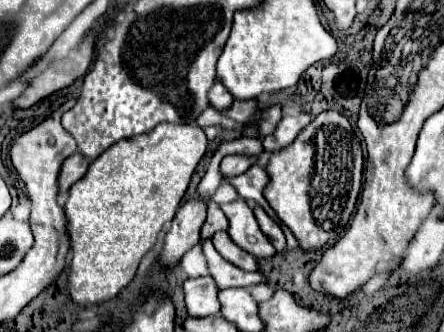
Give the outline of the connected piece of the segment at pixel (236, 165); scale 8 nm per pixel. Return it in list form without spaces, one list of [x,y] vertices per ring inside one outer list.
[[[226,156],[220,162],[220,172],[224,178],[234,178],[238,174],[244,174],[254,162],[256,158],[248,158],[248,156]]]

